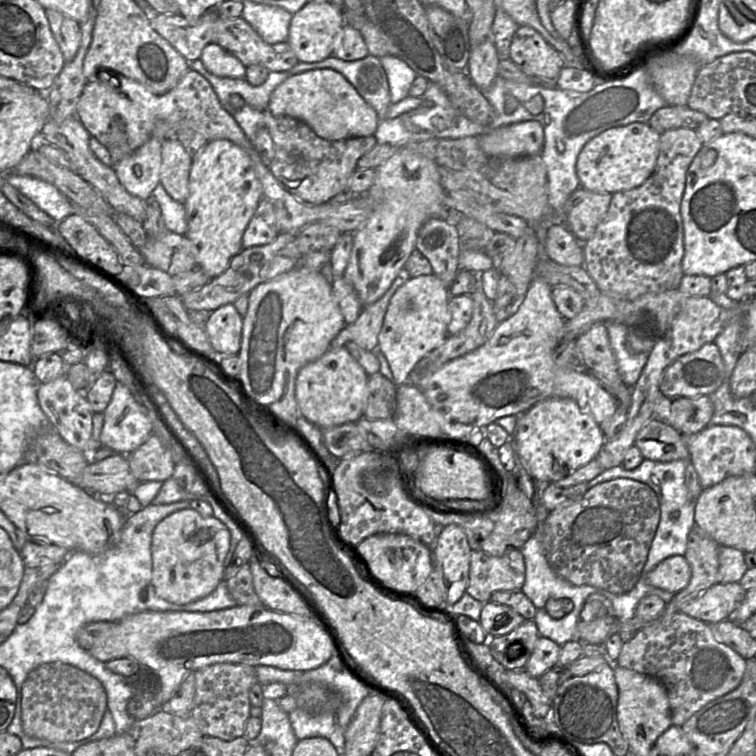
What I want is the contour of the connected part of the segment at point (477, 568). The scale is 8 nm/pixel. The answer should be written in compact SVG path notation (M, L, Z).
M513 548L501 557L472 550L466 592L487 603L494 592L522 590L525 577L525 561L520 549Z

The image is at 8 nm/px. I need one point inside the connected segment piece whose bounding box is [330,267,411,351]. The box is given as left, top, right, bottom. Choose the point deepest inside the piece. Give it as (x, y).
(364, 331)

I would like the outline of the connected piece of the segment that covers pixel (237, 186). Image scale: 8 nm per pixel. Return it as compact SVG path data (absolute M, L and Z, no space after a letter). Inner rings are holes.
M218 139L208 141L193 158L188 188L185 236L192 243L198 267L215 278L243 249L242 236L263 197L262 184L247 153L229 140Z

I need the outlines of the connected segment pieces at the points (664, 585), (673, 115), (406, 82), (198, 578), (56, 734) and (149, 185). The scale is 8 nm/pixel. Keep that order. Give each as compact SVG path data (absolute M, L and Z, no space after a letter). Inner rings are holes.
M671 556L657 564L647 575L651 586L676 594L691 579L691 567L684 556Z
M665 106L653 113L648 125L662 135L666 131L685 128L696 130L709 118L702 112L690 109L685 106Z
M386 55L379 58L386 73L391 103L397 103L408 96L416 72L398 57Z
M189 507L173 512L155 527L152 534L152 584L164 600L184 605L206 597L224 581L224 560L230 532L217 518L205 517Z
M62 662L45 663L32 670L22 684L23 732L51 742L76 742L93 735L107 710L102 684L88 673Z
M151 136L132 154L114 165L120 183L130 194L148 200L160 184L161 149L165 140Z

